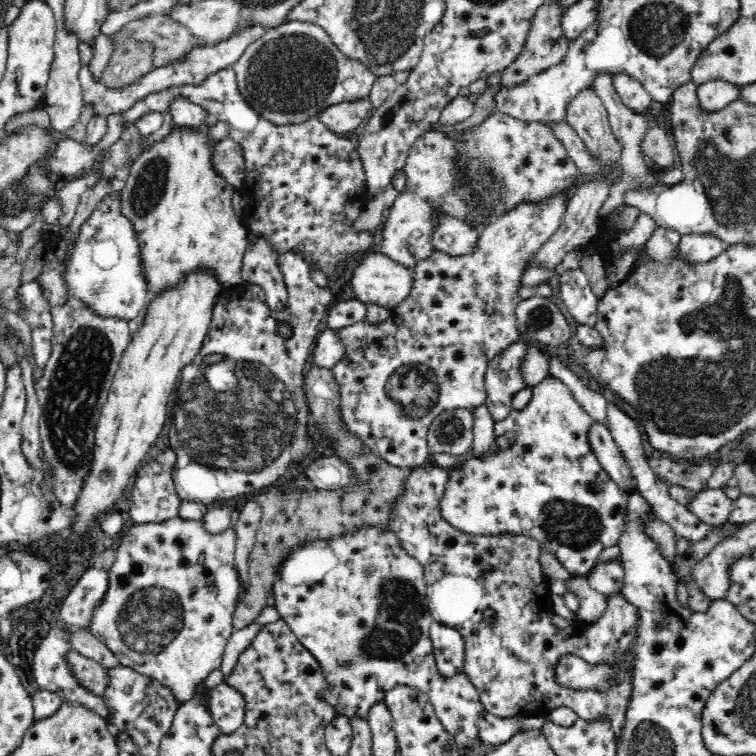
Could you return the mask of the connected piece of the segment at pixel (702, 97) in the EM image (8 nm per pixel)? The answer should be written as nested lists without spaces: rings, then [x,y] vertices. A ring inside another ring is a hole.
[[[723,80],[706,82],[697,87],[696,100],[701,112],[712,114],[722,110],[727,104],[738,100],[740,86]]]

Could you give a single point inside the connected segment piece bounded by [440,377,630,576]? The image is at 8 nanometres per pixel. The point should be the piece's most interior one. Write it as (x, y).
(549, 485)

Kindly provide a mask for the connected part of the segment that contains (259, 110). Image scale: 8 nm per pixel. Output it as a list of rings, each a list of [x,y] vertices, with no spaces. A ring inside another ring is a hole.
[[[284,21],[284,24],[276,26],[276,28],[270,28],[266,30],[265,34],[259,39],[256,39],[252,44],[248,45],[246,52],[232,65],[234,71],[236,71],[237,87],[240,91],[241,97],[253,108],[254,113],[260,115],[262,118],[268,119],[270,122],[284,125],[285,123],[301,123],[306,122],[306,120],[312,117],[318,117],[318,115],[332,103],[351,101],[352,99],[357,99],[360,97],[365,97],[370,94],[373,82],[376,80],[376,75],[370,72],[366,68],[365,64],[360,61],[352,60],[337,48],[336,45],[330,40],[330,37],[323,29],[311,24],[311,22],[302,21]]]

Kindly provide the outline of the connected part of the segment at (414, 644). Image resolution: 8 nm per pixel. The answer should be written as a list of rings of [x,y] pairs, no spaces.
[[[364,526],[362,530],[358,530],[356,534],[346,534],[346,536],[340,536],[332,540],[316,540],[304,544],[303,548],[296,549],[286,558],[286,562],[280,568],[281,576],[274,582],[274,588],[271,593],[274,594],[274,605],[278,607],[280,611],[280,618],[288,622],[288,625],[292,627],[292,631],[296,634],[296,637],[300,639],[300,643],[304,644],[314,657],[320,661],[324,673],[326,673],[326,679],[328,679],[328,690],[325,691],[326,701],[336,708],[339,715],[346,716],[348,719],[360,719],[360,721],[367,721],[367,717],[371,714],[373,707],[378,705],[378,702],[384,700],[385,694],[392,690],[394,686],[406,685],[412,688],[416,688],[425,692],[432,701],[432,705],[435,707],[436,715],[439,716],[439,720],[443,723],[443,726],[451,732],[453,736],[453,743],[458,746],[458,750],[461,754],[465,754],[465,751],[470,748],[470,742],[474,738],[478,738],[478,727],[476,727],[476,720],[480,718],[484,706],[481,703],[478,689],[474,686],[474,683],[470,681],[468,675],[464,672],[444,677],[438,671],[438,665],[433,653],[432,639],[430,638],[430,626],[434,622],[432,615],[428,608],[427,597],[427,584],[425,581],[425,574],[423,573],[423,566],[414,558],[410,556],[401,547],[400,541],[394,531],[382,530],[377,526]]]

